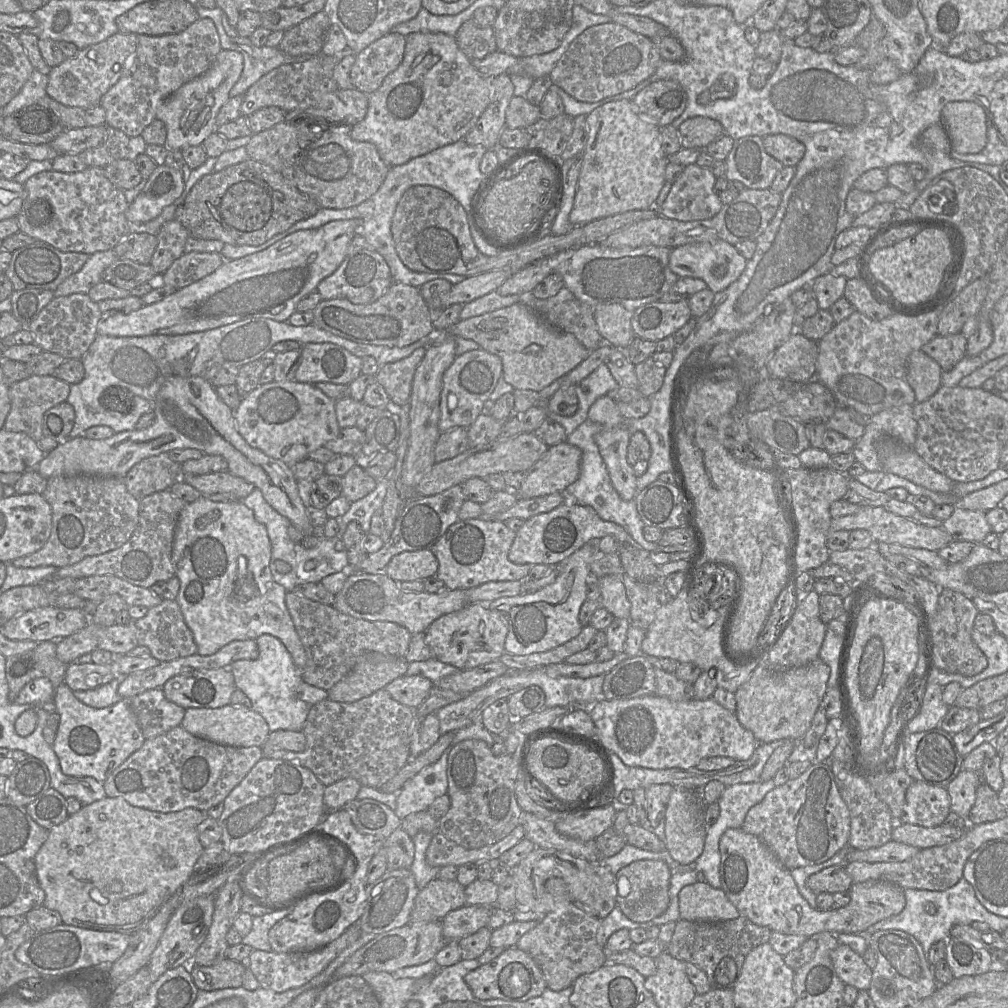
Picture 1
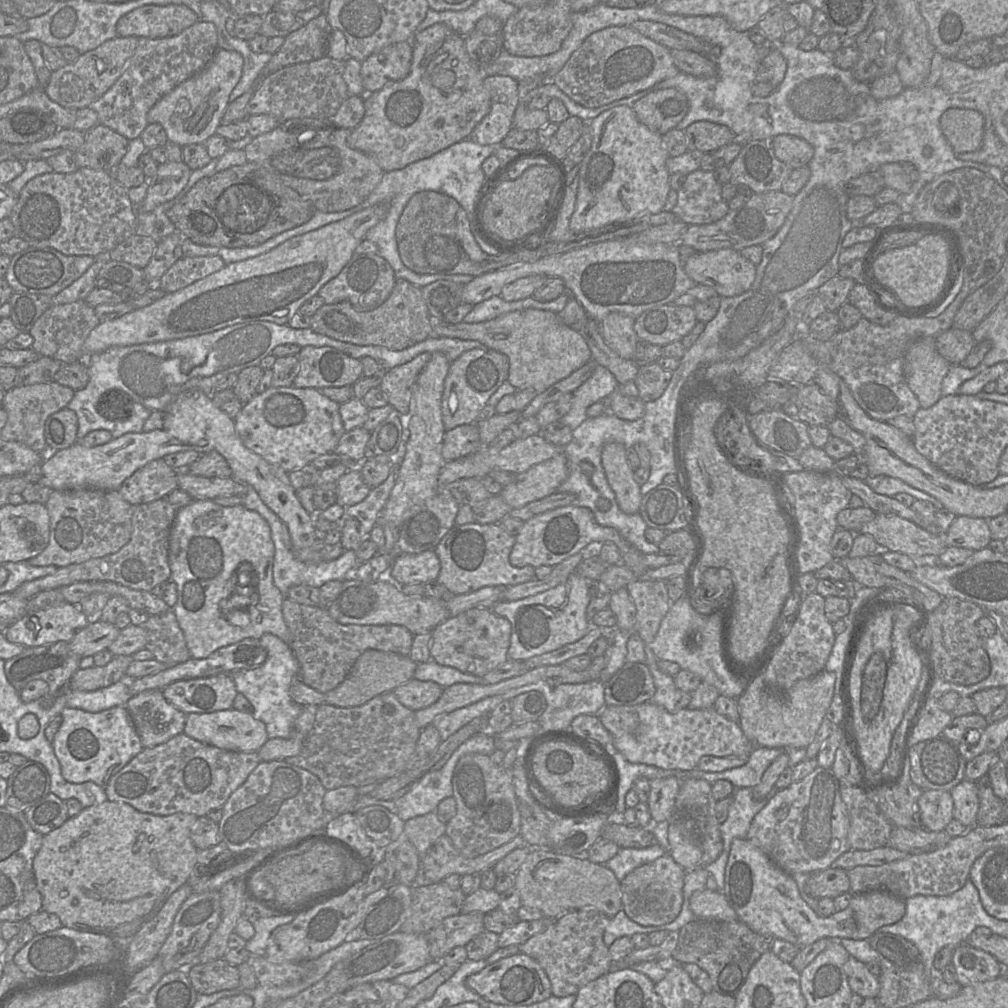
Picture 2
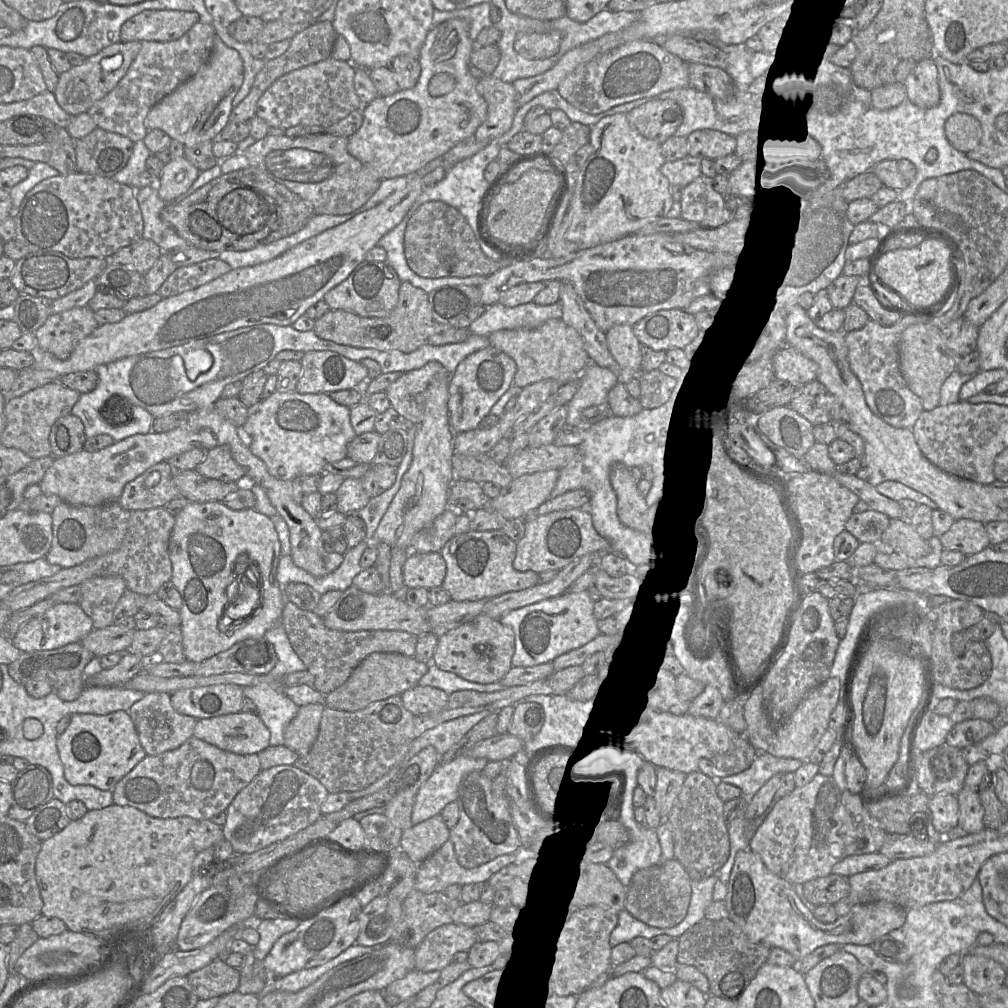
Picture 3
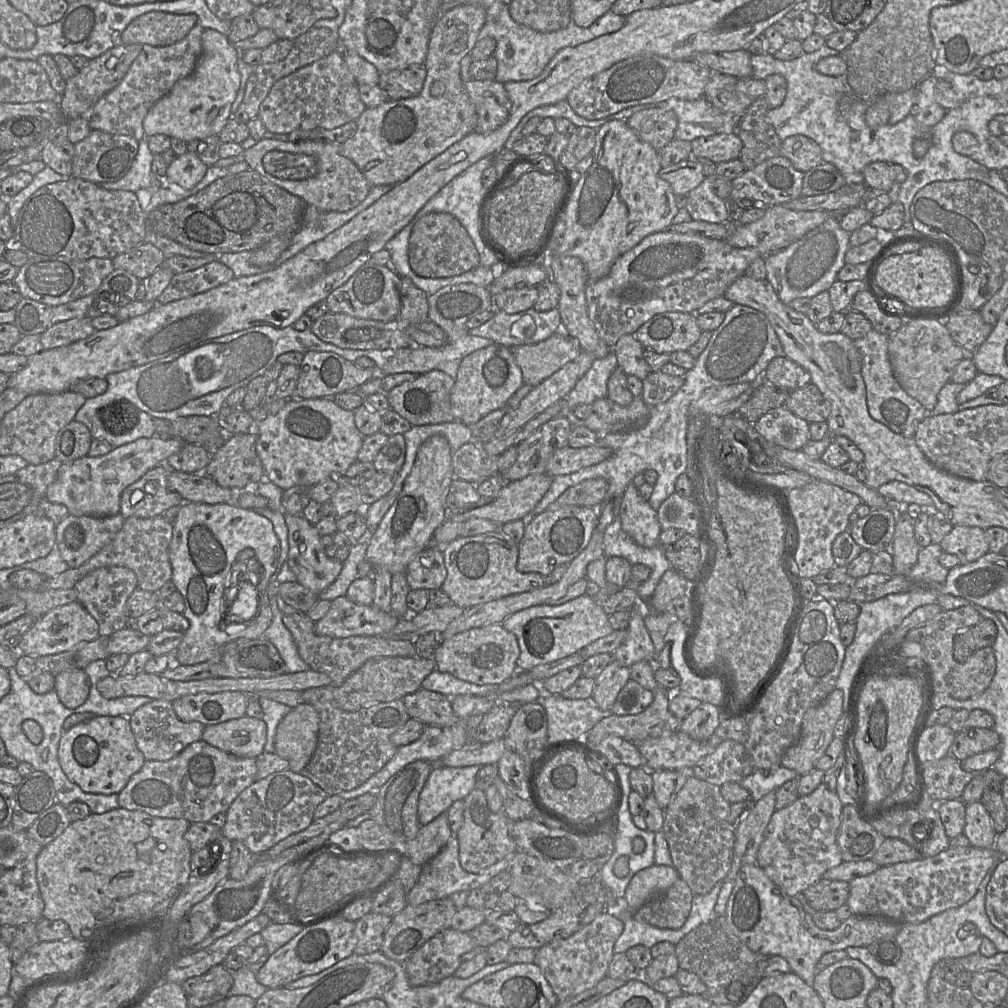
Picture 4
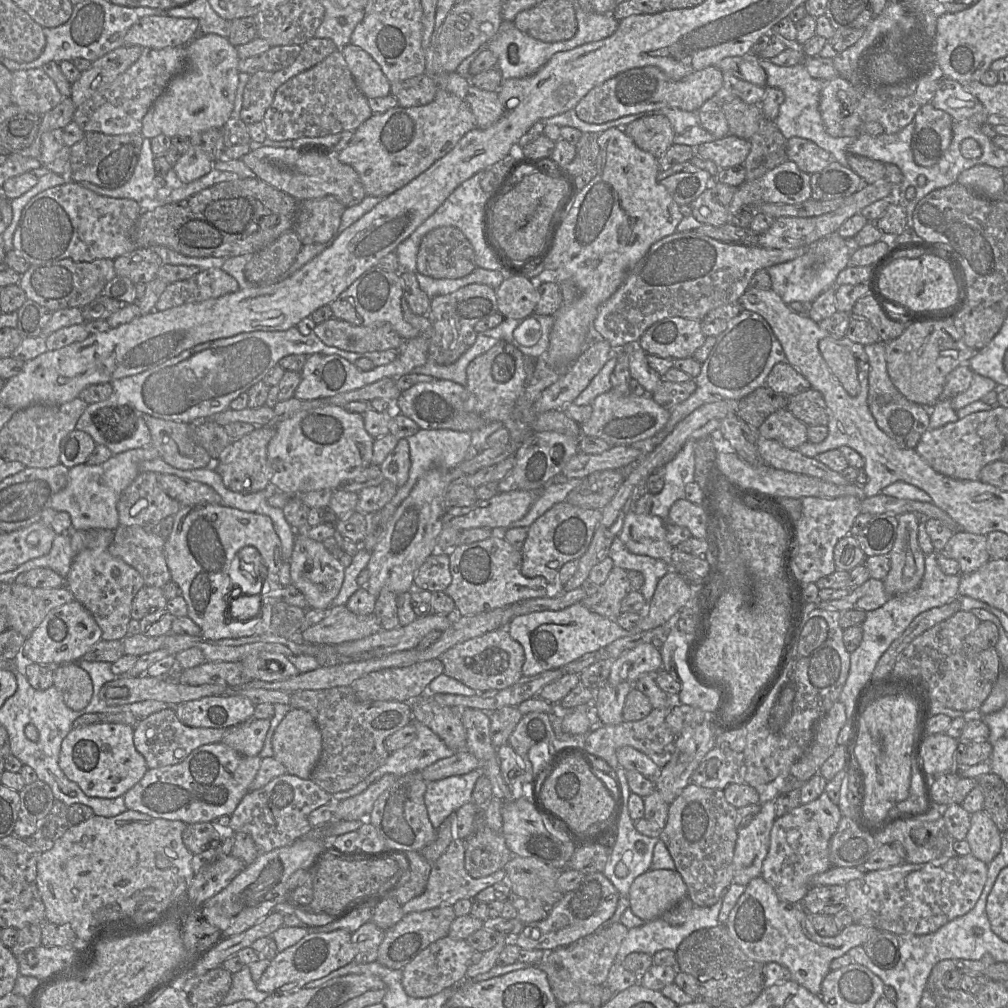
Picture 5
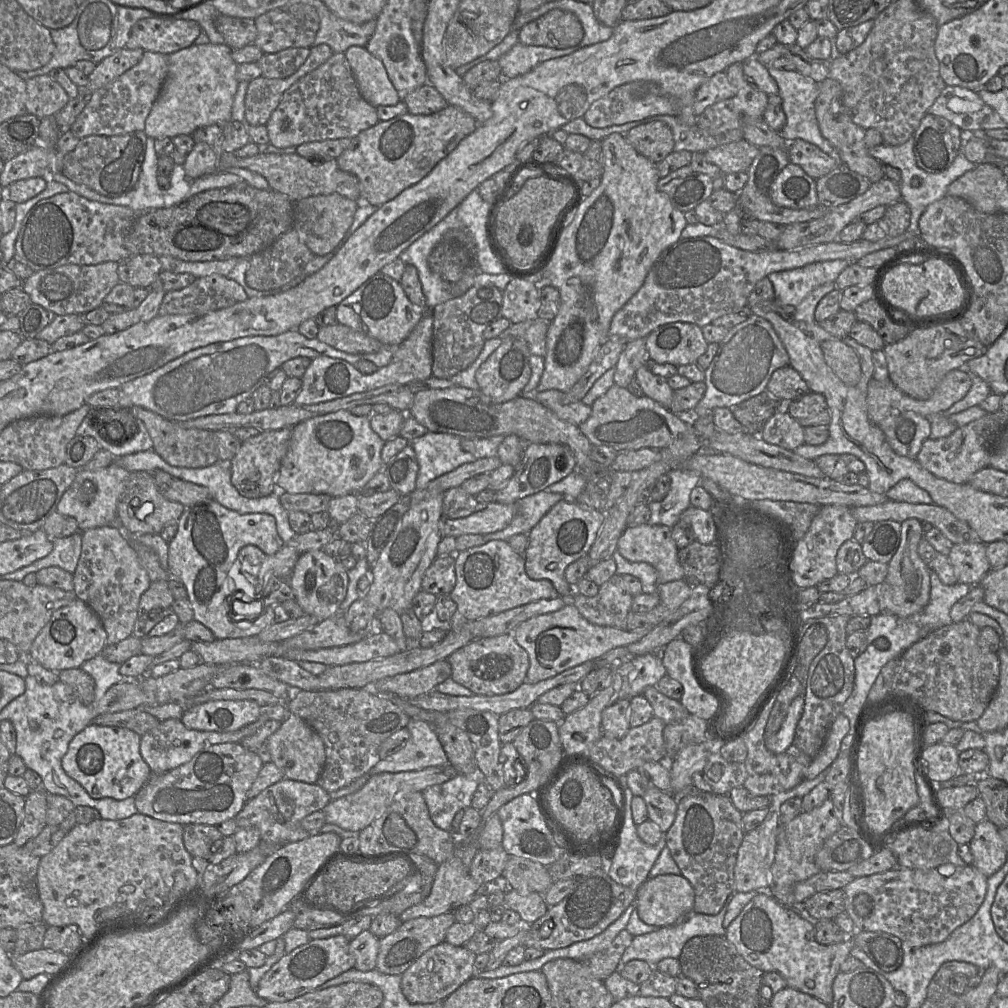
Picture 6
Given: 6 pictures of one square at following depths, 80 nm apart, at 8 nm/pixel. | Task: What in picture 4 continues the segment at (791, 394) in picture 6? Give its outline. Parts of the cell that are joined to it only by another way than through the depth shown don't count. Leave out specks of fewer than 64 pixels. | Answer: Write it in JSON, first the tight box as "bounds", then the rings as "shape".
{"bounds":[764,357,811,391],"shape":[[[776,357],[768,364],[764,380],[790,391],[802,388],[811,382],[811,376],[802,366],[787,358]]]}

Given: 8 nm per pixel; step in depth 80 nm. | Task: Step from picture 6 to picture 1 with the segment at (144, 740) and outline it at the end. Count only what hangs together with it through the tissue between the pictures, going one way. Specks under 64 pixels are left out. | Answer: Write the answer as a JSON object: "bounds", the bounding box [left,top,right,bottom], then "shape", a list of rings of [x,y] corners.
{"bounds":[127,688,185,739],"shape":[[[153,688],[127,700],[145,739],[180,726],[185,709],[167,700],[162,688]]]}

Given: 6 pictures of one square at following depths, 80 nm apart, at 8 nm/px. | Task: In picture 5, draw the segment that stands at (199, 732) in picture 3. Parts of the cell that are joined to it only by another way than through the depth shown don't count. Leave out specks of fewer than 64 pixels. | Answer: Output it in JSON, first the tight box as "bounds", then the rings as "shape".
{"bounds":[221,719,270,756],"shape":[[[250,719],[226,729],[221,743],[243,756],[260,754],[270,728],[270,719]]]}

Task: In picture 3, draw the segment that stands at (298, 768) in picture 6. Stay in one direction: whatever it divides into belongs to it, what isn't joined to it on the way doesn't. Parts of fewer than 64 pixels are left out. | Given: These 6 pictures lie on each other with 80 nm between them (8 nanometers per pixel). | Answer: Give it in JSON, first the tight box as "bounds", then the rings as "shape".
{"bounds":[284,703,324,757],"shape":[[[324,703],[299,707],[296,716],[285,728],[284,745],[299,757],[306,755],[315,742],[324,707]]]}

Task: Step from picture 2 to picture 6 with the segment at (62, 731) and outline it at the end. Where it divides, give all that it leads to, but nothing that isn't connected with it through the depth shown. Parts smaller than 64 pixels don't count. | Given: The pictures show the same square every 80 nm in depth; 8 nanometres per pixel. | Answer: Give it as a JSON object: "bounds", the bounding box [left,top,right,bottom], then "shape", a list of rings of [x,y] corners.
{"bounds":[62,724,152,799],"shape":[[[90,724],[71,740],[62,768],[93,799],[135,797],[152,775],[141,756],[140,742],[141,736],[130,729]]]}

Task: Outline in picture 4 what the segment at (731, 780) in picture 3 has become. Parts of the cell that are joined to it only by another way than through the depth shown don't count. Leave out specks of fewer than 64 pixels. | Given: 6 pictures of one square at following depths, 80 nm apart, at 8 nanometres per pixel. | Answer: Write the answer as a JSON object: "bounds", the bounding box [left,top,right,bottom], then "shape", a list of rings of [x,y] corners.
{"bounds":[739,765,800,802],"shape":[[[782,765],[776,769],[755,769],[750,775],[739,782],[739,785],[750,792],[751,799],[757,802],[769,792],[775,792],[784,783],[800,776],[794,770]]]}

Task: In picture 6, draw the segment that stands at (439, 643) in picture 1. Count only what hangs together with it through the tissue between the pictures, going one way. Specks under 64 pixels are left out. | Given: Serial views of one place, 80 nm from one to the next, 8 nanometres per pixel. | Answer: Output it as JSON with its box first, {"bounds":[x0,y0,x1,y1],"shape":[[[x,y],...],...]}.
{"bounds":[447,634,529,695],"shape":[[[512,634],[480,638],[453,652],[447,661],[451,665],[451,678],[476,695],[501,695],[513,692],[526,681],[529,657]]]}

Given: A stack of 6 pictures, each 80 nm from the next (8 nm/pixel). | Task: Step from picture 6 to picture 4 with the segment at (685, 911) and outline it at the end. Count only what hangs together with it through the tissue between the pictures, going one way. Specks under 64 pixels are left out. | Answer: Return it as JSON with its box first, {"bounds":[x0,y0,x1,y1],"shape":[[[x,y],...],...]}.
{"bounds":[624,864,679,913],"shape":[[[654,864],[632,877],[626,887],[624,901],[634,913],[647,902],[664,894],[679,878],[674,867]]]}

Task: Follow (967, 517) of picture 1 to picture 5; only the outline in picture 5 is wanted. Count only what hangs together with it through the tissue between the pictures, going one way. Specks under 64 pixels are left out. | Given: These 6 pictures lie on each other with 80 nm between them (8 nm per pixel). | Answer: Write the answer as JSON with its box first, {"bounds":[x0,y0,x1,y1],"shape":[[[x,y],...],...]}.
{"bounds":[941,529,990,575],"shape":[[[961,529],[954,532],[941,553],[955,559],[963,575],[976,571],[990,560],[987,536]]]}

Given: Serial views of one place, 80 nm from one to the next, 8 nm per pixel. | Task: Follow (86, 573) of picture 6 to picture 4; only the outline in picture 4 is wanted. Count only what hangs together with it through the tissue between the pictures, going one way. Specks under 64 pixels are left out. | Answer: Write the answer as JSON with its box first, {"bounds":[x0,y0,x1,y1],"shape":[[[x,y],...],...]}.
{"bounds":[73,566,137,637],"shape":[[[106,566],[96,569],[73,587],[77,593],[77,601],[95,619],[99,626],[99,636],[110,637],[113,633],[125,628],[125,606],[129,596],[137,588],[135,573],[126,567]]]}

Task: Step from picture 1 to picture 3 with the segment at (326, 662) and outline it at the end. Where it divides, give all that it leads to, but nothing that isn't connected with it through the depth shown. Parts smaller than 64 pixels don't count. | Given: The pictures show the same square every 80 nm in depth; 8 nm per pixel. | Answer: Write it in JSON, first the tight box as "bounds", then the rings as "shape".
{"bounds":[282,601,417,695],"shape":[[[287,601],[282,612],[282,623],[289,642],[313,677],[313,687],[326,695],[341,686],[356,667],[372,653],[398,653],[413,657],[417,636],[399,630],[362,630],[344,632],[331,630],[324,625],[323,618],[314,611],[300,609]]]}

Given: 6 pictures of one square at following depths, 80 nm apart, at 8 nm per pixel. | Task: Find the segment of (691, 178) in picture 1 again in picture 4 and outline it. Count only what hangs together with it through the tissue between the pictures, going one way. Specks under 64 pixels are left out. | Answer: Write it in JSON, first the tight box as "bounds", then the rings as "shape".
{"bounds":[686,177,730,223],"shape":[[[705,177],[686,195],[686,209],[693,220],[709,223],[724,223],[730,220],[727,202],[713,190],[713,179],[716,177]]]}

